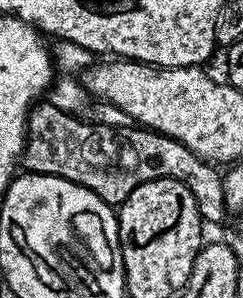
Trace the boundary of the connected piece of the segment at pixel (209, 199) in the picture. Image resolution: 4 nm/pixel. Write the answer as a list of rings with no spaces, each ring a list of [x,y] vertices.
[[[40,101],[28,112],[26,124],[26,138],[24,140],[24,154],[22,163],[29,172],[37,175],[53,175],[62,177],[79,187],[93,191],[106,204],[119,205],[124,202],[138,185],[155,179],[173,179],[182,181],[190,193],[194,193],[196,204],[200,210],[201,220],[205,224],[216,223],[226,214],[224,194],[222,193],[222,175],[213,164],[186,149],[184,143],[171,139],[157,131],[147,130],[139,125],[130,127],[107,127],[86,122],[75,114],[58,109],[50,101]]]

